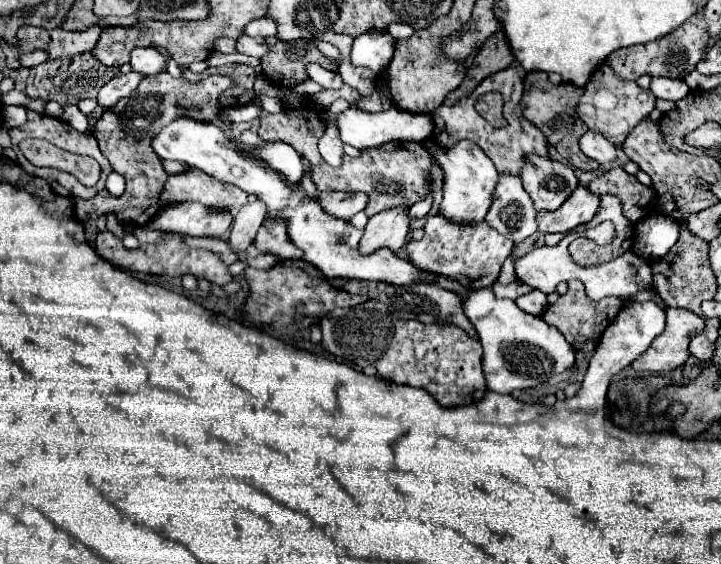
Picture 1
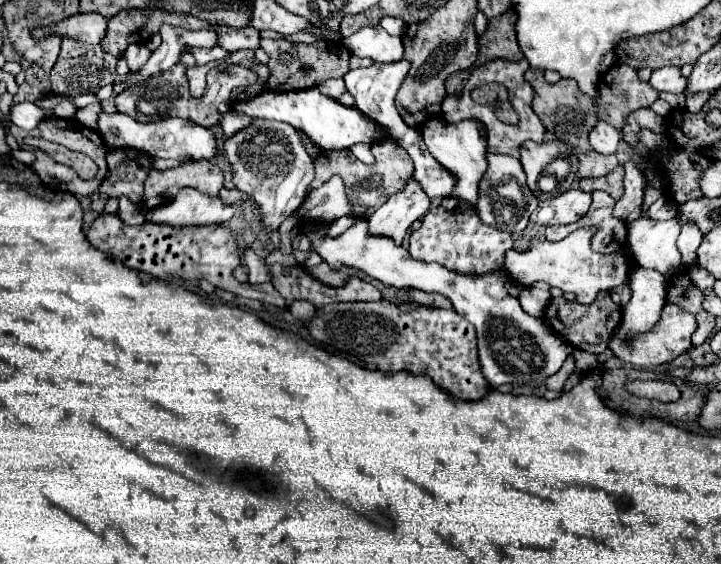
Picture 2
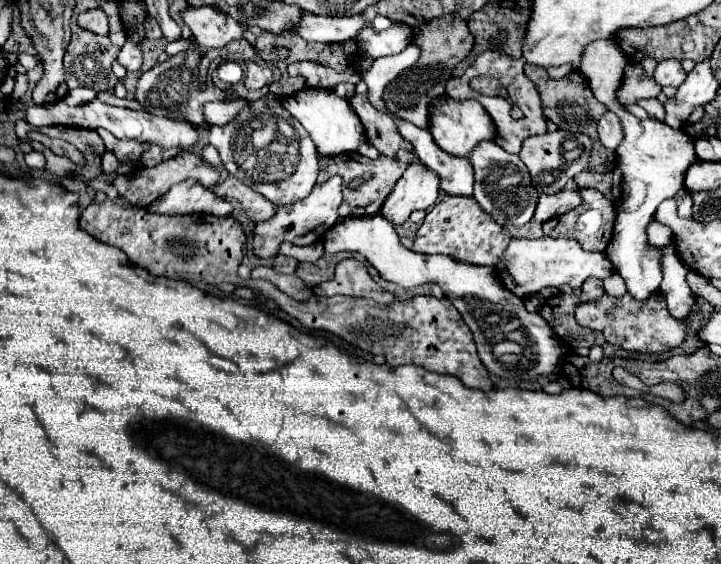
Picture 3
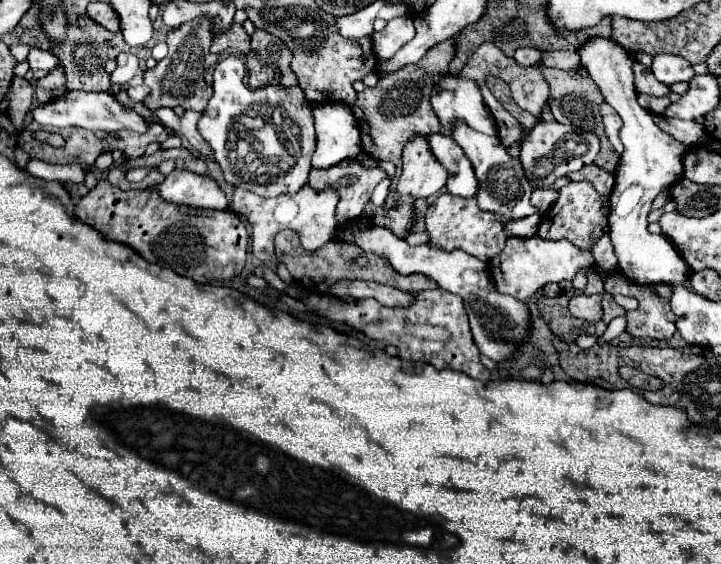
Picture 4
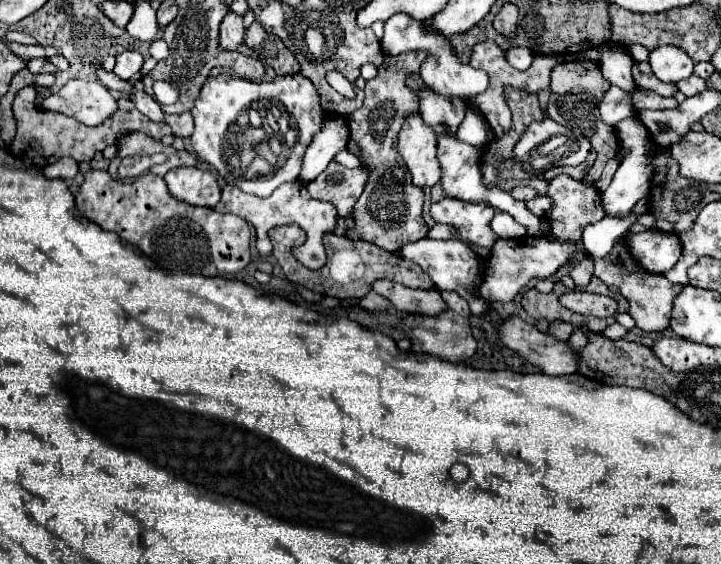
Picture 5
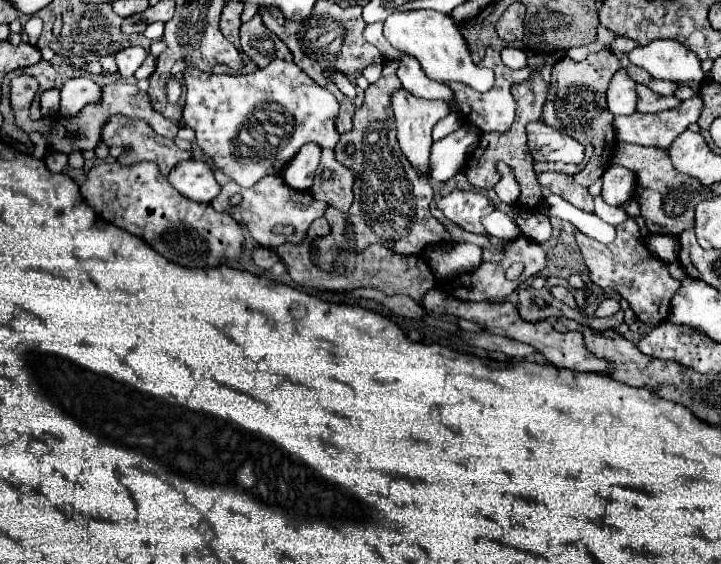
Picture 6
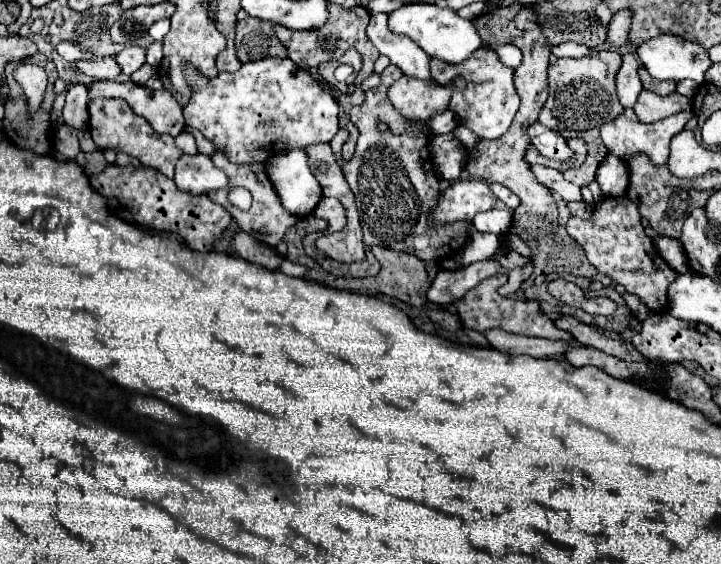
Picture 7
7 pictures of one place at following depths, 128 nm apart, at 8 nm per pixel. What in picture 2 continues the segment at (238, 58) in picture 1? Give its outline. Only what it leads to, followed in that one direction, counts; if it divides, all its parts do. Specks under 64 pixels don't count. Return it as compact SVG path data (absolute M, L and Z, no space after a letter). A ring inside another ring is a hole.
M190 48L192 56L196 58L198 64L208 64L214 60L224 60L230 52L224 48Z

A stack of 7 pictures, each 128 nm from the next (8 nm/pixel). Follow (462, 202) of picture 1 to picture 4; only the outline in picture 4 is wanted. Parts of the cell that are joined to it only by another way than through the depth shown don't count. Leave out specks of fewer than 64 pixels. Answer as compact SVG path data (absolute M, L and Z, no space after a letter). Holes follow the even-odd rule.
M444 76L440 88L432 92L432 108L440 120L464 120L472 130L496 134L492 114L486 112L480 90L470 80Z

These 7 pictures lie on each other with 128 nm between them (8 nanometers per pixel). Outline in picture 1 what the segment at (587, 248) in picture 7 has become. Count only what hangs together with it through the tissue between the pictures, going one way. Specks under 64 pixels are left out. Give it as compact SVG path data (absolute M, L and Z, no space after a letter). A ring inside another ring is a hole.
M668 307L665 314L664 332L638 360L632 362L632 368L636 372L664 374L674 368L680 368L690 358L690 340L704 330L704 320L694 312Z

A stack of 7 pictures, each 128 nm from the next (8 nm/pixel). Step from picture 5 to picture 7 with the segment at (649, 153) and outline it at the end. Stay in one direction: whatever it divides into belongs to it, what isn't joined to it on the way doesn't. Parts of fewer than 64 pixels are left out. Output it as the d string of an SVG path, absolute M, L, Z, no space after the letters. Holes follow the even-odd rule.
M608 156L596 172L596 182L600 184L602 194L612 198L620 198L626 194L628 178L630 178L628 164L616 156Z

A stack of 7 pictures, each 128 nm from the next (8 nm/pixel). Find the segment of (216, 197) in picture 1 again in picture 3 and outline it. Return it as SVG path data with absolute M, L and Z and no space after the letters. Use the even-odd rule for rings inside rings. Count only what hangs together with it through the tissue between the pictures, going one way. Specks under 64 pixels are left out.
M180 152L176 158L172 160L166 160L154 168L141 168L134 173L132 178L126 178L126 176L118 176L114 178L114 188L120 192L122 198L126 198L130 204L136 204L140 208L146 208L148 204L152 204L156 198L160 198L162 194L166 194L170 190L170 186L178 184L178 182L184 182L184 180L196 180L200 182L204 188L214 188L220 180L220 170L210 166L208 162L204 162L200 156L196 156L194 152Z

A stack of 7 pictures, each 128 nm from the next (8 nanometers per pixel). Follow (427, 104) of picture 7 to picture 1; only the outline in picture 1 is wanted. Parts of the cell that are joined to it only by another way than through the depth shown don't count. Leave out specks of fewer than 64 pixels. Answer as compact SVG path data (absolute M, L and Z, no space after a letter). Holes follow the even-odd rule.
M392 208L388 212L380 212L368 220L368 226L360 240L360 252L364 256L380 248L398 252L406 242L408 230L410 230L410 218L406 208L404 210Z

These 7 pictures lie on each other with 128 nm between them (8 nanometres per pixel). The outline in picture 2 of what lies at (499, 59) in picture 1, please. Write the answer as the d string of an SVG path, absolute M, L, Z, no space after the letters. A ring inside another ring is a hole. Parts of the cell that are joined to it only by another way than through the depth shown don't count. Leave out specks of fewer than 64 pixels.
M508 10L500 18L490 20L486 34L478 38L478 60L472 64L470 70L490 62L490 60L510 60L510 62L520 62L524 58L518 42L516 42L516 12ZM464 70L464 72L460 72L460 74L454 74L452 78L448 78L448 86L446 86L448 94L456 94L456 92L460 92L460 90L464 88L466 80L470 78L470 74L468 74L468 72L470 72L470 70Z

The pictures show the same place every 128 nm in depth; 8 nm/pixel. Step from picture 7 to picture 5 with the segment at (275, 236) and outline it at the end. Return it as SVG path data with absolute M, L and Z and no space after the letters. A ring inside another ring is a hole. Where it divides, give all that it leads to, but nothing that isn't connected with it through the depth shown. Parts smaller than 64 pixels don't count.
M296 180L292 184L282 184L280 188L276 188L268 198L258 198L254 194L244 194L240 188L226 184L222 190L222 200L220 204L214 208L216 212L230 212L240 216L242 220L250 222L256 230L256 248L262 256L268 256L272 252L272 242L268 238L268 230L274 226L282 226L282 224L298 224L302 230L306 230L306 242L296 248L296 260L302 262L306 268L310 270L320 270L326 264L326 252L324 252L324 244L322 238L326 234L332 234L336 228L336 220L338 220L338 212L336 206L324 200L316 200L308 194L306 184Z

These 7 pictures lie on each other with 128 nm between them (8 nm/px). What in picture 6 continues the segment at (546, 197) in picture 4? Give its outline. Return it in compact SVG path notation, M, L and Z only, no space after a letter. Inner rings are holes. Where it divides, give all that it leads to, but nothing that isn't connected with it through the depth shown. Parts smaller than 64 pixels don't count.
M503 162L497 163L497 169L502 176L500 184L496 184L494 192L498 194L498 198L504 202L504 204L514 204L520 196L520 184L516 182L514 174L511 169Z

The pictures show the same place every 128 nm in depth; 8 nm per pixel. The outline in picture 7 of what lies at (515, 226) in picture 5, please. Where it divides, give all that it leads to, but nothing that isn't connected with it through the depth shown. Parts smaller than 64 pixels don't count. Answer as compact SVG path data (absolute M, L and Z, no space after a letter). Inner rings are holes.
M494 208L484 214L478 214L472 224L478 232L492 232L496 236L502 236L512 226L512 212L508 208L502 208L502 210Z

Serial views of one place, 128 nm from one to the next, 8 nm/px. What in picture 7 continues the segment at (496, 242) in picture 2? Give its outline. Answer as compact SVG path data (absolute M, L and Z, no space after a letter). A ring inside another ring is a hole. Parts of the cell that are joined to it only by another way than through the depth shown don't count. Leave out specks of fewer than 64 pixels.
M464 180L452 184L440 198L438 206L432 210L430 218L436 224L452 222L472 222L478 212L492 210L496 196L490 186L482 180Z

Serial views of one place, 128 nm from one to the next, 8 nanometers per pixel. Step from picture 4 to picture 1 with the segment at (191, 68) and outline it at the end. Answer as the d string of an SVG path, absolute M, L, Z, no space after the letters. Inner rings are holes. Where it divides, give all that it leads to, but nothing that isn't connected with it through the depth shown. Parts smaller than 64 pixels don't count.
M168 72L160 76L148 76L140 82L140 86L124 100L120 100L112 110L104 112L102 118L96 122L92 136L98 140L100 152L110 162L112 170L122 174L126 178L126 192L120 198L114 196L96 196L92 200L74 198L74 214L80 224L84 224L84 218L96 220L98 216L114 214L120 224L136 224L144 226L148 224L156 212L146 212L152 206L158 206L158 212L162 208L160 194L164 190L166 172L162 170L162 162L156 156L156 152L150 148L150 142L154 138L154 132L164 128L170 120L176 116L186 116L192 120L208 120L214 122L220 114L218 96L232 86L232 80L226 76L214 76L212 80L202 82L188 82L186 78L174 78Z

